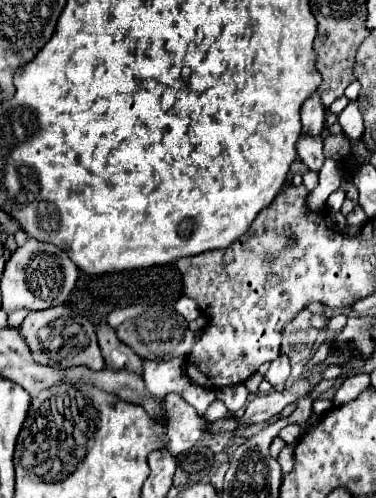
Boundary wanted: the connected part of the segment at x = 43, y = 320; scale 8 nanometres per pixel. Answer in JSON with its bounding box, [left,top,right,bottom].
[20,306,104,370]

